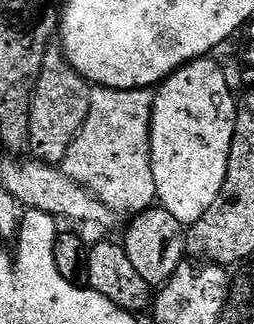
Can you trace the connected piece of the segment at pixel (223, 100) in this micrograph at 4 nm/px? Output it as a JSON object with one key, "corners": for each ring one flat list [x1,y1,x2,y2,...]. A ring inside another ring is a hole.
{"corners":[[212,59,191,61,177,73,170,74,155,90,152,103,152,170,159,208,170,211,178,223,191,227,214,207,222,187,226,183,226,171,230,163,230,147,236,134,237,98,232,98,228,77,212,62]]}

